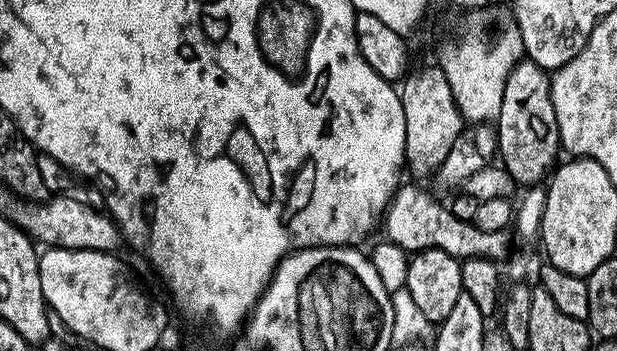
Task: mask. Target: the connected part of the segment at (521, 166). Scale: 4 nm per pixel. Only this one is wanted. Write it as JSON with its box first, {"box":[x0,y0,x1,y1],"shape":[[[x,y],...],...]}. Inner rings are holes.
{"box":[493,58,557,185],"shape":[[[524,58],[522,62],[512,66],[505,81],[499,116],[493,123],[495,146],[498,162],[512,184],[537,185],[548,178],[556,162],[557,136],[551,112],[551,80],[548,72],[532,59]]]}

